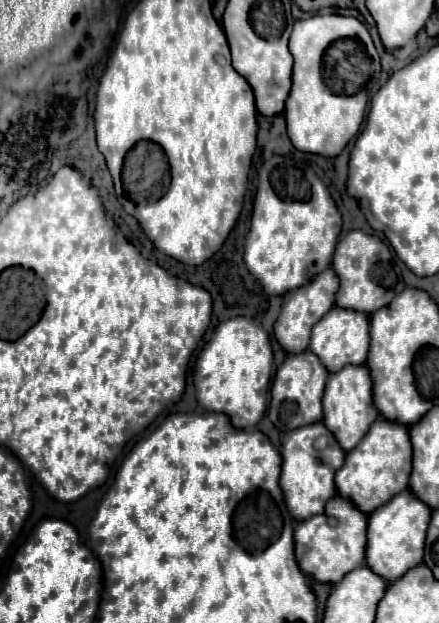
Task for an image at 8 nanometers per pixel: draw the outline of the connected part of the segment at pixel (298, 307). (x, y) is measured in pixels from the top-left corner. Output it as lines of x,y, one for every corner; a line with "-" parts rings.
327,267
311,283
295,289
295,293
291,293
291,297
285,301
281,315
275,323
275,339
281,343
281,347
287,353
297,353
297,351
307,349
309,339
311,339
311,329
335,305
335,291
337,289
339,289
339,277
333,271
333,267

